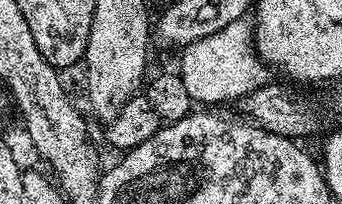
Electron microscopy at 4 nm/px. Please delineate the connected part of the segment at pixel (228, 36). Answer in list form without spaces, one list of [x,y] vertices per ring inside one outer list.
[[[246,18],[229,23],[223,30],[217,31],[206,39],[184,46],[179,72],[187,86],[187,95],[195,103],[205,107],[217,107],[220,101],[233,101],[245,96],[253,89],[266,84],[266,66],[257,56],[255,46],[255,29]]]

